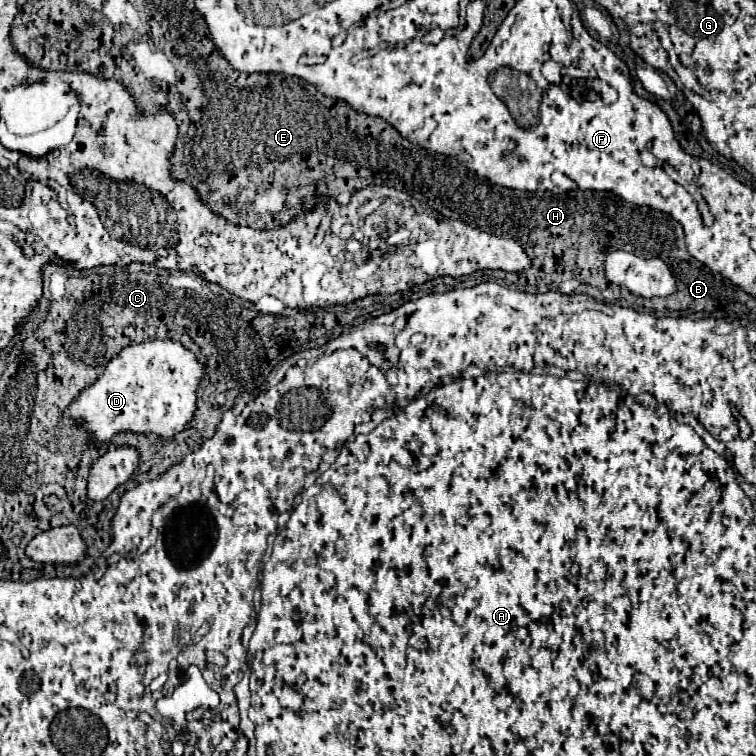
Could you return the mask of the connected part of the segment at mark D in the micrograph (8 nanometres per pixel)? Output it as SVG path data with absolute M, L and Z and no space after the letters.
M173 338L131 344L107 362L103 376L89 388L83 388L63 416L71 418L75 428L83 428L89 434L87 444L91 448L109 446L119 432L155 434L161 440L173 440L191 426L203 376L205 362Z

